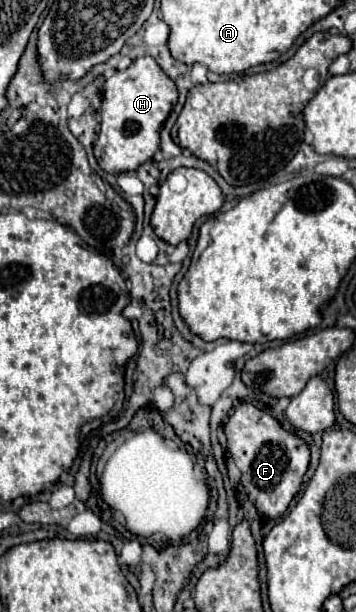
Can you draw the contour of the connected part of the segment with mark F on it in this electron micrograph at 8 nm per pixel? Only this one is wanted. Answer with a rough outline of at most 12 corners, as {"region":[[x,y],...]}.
{"region":[[253,403],[225,425],[259,515],[281,517],[309,467],[305,441]]}

